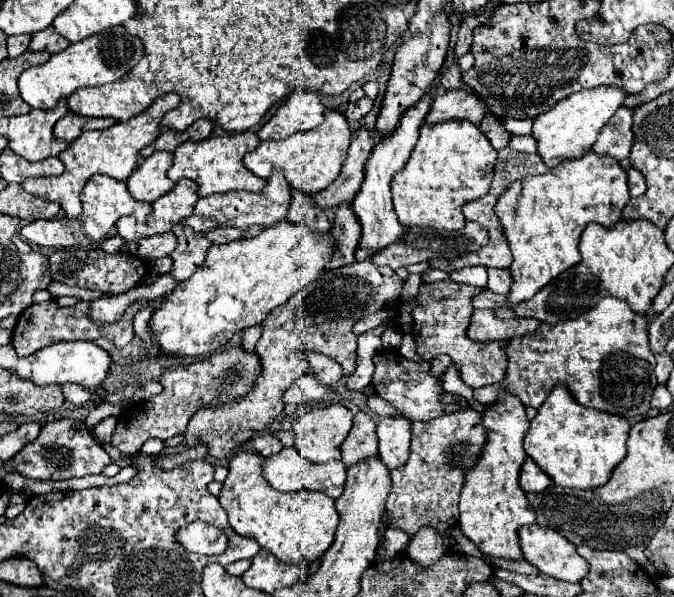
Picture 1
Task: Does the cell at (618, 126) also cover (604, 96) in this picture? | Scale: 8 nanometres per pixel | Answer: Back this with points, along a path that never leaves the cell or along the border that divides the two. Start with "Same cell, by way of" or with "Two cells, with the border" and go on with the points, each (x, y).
Two cells, with the border (591, 151), (592, 146), (595, 145), (596, 140), (599, 138), (601, 129), (607, 125), (610, 118), (622, 106)

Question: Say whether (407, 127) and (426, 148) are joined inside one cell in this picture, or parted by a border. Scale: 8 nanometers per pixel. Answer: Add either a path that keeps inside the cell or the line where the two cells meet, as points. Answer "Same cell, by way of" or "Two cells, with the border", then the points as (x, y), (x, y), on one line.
Two cells, with the border (400, 223), (393, 209), (391, 181), (393, 175), (397, 171), (402, 170), (404, 164), (408, 161), (409, 155), (417, 144), (420, 128), (424, 123)

